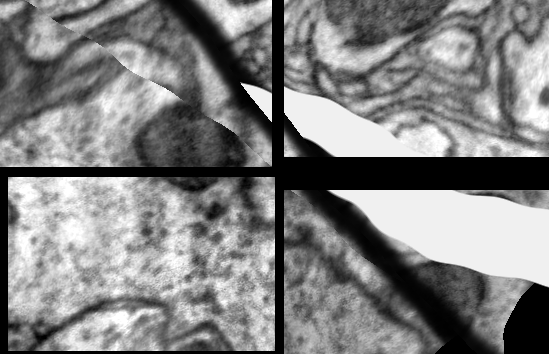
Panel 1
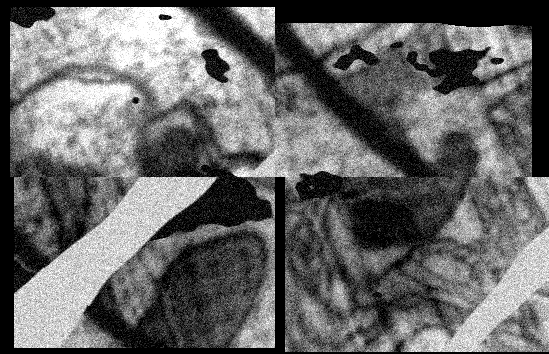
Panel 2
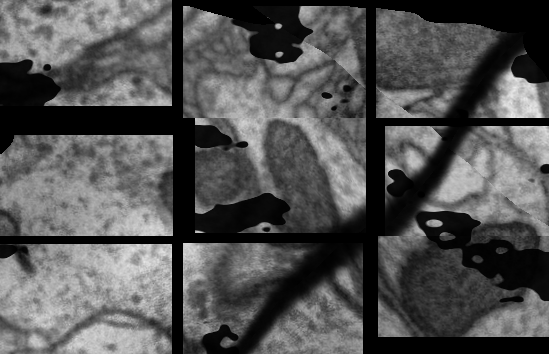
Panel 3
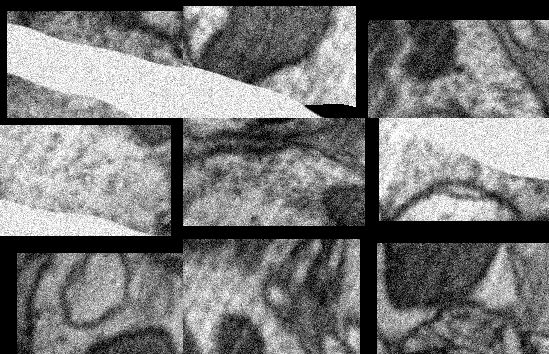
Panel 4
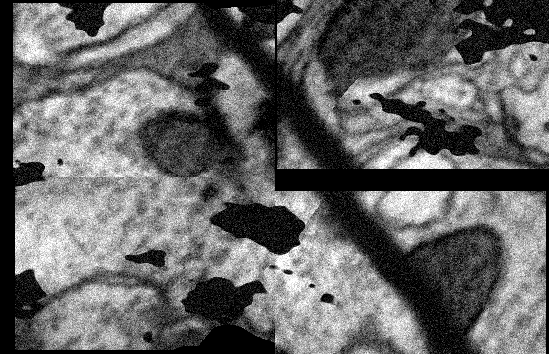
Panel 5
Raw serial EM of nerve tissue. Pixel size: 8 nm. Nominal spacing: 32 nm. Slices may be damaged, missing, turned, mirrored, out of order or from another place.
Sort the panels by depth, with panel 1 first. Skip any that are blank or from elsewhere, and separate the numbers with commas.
1, 5, 2, 4, 3

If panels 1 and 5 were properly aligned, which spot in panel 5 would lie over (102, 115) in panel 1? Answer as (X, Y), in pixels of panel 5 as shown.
(104, 106)

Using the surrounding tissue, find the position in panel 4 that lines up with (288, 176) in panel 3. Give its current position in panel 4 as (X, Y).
(421, 30)

